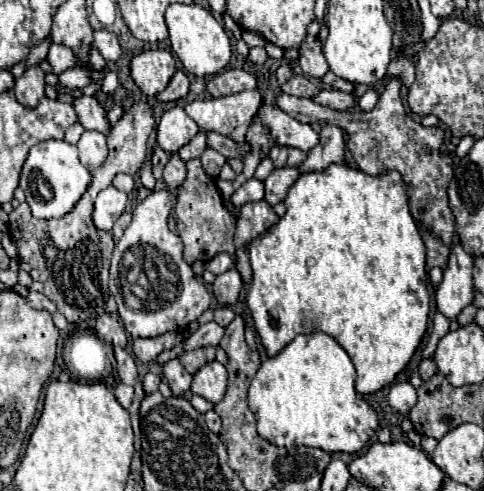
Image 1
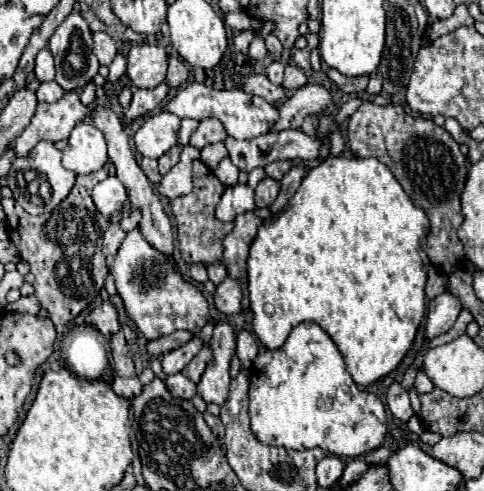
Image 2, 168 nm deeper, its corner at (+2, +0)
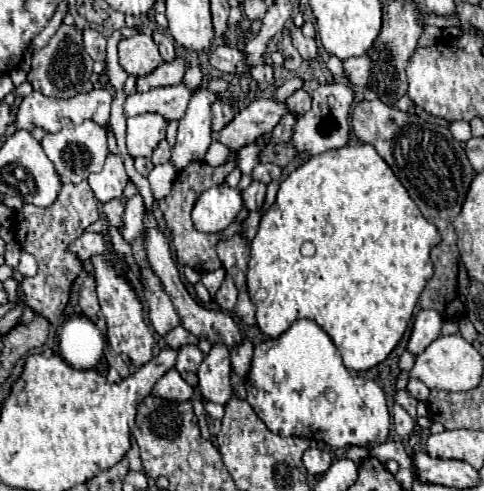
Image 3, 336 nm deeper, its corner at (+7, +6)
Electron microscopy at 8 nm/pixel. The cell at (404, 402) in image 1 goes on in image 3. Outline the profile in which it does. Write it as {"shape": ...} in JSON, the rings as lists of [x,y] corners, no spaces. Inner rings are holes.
{"shape":[[[397,404],[393,406],[393,426],[401,438],[409,438],[409,434],[413,432],[413,418]]]}

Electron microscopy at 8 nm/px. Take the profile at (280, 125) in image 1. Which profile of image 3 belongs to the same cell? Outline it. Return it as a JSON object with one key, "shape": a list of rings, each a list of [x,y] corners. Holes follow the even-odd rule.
{"shape":[[[183,84],[169,88],[153,88],[149,92],[135,92],[127,96],[123,104],[123,114],[129,118],[145,112],[155,112],[161,114],[165,120],[181,120],[189,98],[191,92]]]}

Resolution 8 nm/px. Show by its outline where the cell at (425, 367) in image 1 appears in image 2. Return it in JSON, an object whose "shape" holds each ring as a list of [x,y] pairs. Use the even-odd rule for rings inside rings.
{"shape":[[[420,370],[418,376],[416,376],[416,380],[414,380],[414,388],[416,388],[418,394],[424,394],[424,392],[430,392],[430,390],[434,388],[434,384],[432,384],[432,380]]]}

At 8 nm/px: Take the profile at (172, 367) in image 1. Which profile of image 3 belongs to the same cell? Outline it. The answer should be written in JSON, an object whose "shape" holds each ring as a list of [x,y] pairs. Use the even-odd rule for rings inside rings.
{"shape":[[[175,368],[163,374],[151,390],[151,396],[157,396],[169,402],[185,402],[191,398],[191,394],[193,394],[193,388],[179,376]]]}

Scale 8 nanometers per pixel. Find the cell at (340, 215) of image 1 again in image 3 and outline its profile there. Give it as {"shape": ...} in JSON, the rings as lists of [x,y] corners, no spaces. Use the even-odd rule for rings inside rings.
{"shape":[[[355,144],[355,146],[343,146],[343,148],[335,148],[335,150],[327,150],[323,154],[311,156],[307,162],[303,162],[301,166],[297,166],[279,186],[277,192],[277,200],[275,204],[261,216],[261,224],[259,224],[259,232],[251,242],[251,252],[249,252],[249,272],[247,272],[247,286],[249,286],[249,296],[257,308],[257,326],[261,328],[263,334],[277,338],[281,336],[295,320],[301,318],[309,318],[315,320],[333,340],[333,344],[337,346],[337,350],[341,352],[343,364],[349,370],[361,372],[361,370],[369,370],[375,364],[383,362],[389,352],[397,346],[397,342],[401,340],[403,332],[407,330],[407,324],[413,316],[415,304],[425,288],[425,284],[431,280],[433,276],[433,264],[431,264],[431,248],[437,246],[441,242],[441,234],[439,230],[427,222],[421,214],[421,210],[417,208],[417,204],[411,200],[411,196],[407,194],[405,186],[399,182],[399,178],[393,174],[393,170],[387,166],[387,162],[377,154],[377,150],[371,144]]]}

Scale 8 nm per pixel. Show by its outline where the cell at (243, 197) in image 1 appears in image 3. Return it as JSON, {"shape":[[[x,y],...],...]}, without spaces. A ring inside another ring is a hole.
{"shape":[[[219,184],[197,198],[191,218],[199,232],[221,232],[235,220],[241,208],[241,192],[227,184]]]}

